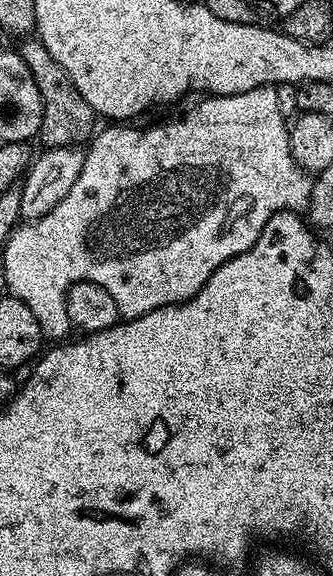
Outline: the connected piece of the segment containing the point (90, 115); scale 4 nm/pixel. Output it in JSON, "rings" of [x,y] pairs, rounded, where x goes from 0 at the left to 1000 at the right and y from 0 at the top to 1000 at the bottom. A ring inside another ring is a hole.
{"rings":[[[84,66],[57,78],[54,89],[63,101],[90,115],[90,128],[102,128],[102,142],[114,142],[114,163],[126,163],[126,219],[114,231],[114,243],[132,257],[225,257],[252,253],[279,241],[294,222],[294,203],[288,193],[234,163],[222,142],[162,108],[150,87],[114,66]]]}

